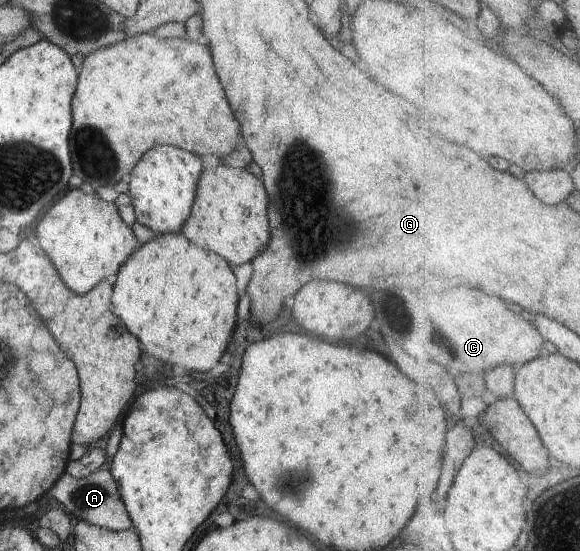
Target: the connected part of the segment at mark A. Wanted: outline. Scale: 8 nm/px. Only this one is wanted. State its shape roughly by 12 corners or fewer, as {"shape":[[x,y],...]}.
{"shape":[[107,469],[64,472],[45,493],[89,525],[132,528]]}

